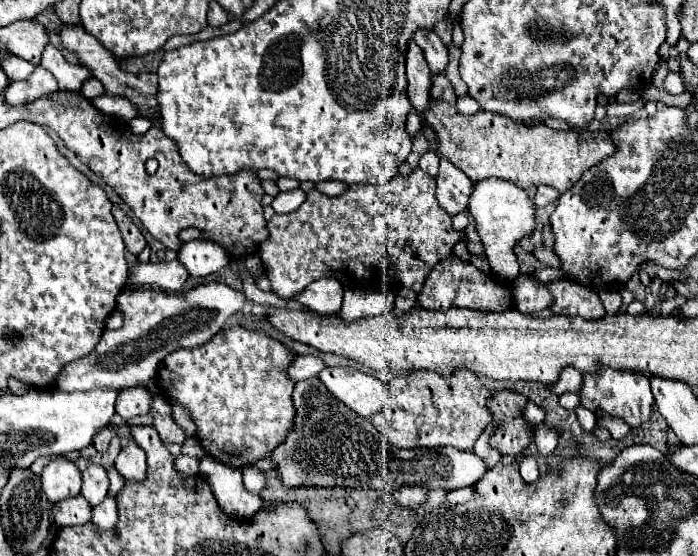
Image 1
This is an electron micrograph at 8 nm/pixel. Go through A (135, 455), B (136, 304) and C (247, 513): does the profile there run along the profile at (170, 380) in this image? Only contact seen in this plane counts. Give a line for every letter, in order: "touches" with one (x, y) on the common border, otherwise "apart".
A: apart
B: touches (186, 348)
C: touches (222, 462)

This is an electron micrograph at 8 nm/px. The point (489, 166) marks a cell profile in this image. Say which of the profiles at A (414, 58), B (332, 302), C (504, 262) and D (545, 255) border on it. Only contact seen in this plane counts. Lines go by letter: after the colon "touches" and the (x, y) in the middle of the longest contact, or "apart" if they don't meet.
A: touches (426, 109)
B: apart
C: touches (502, 179)
D: apart

